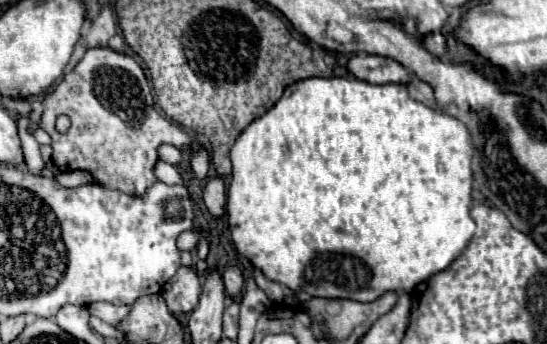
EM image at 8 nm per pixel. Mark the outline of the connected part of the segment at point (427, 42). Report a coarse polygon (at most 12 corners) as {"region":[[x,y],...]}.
{"region":[[442,33],[424,37],[424,47],[442,55],[446,51],[446,39]]}

